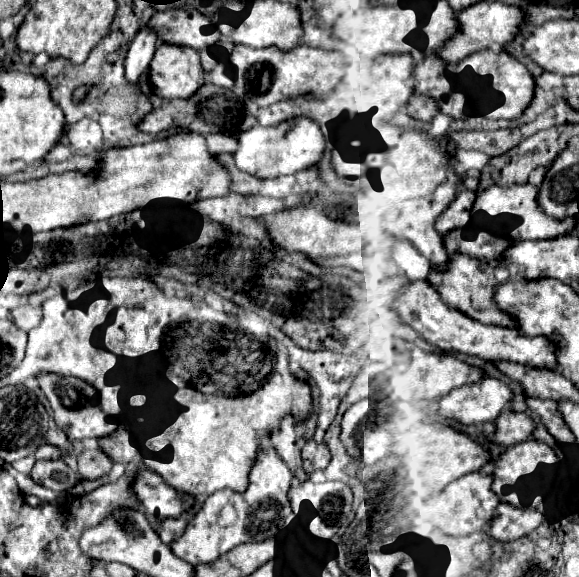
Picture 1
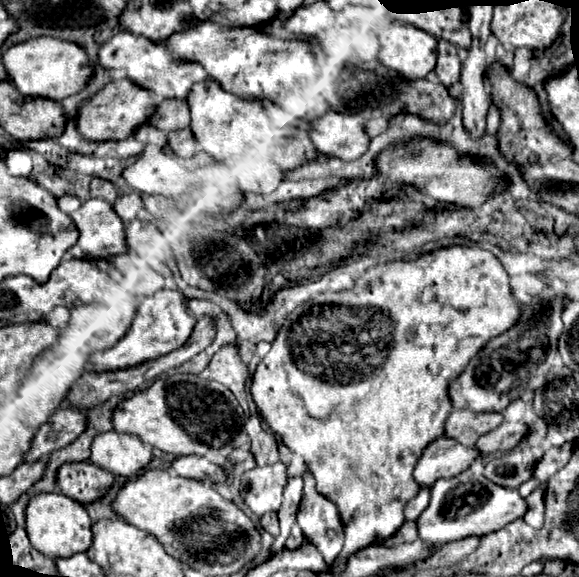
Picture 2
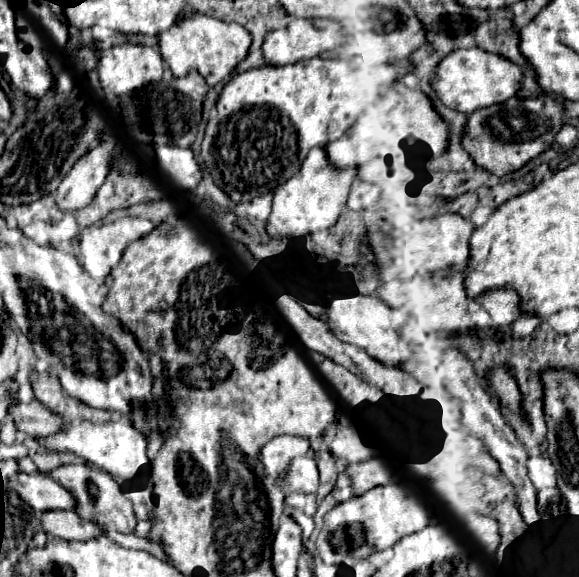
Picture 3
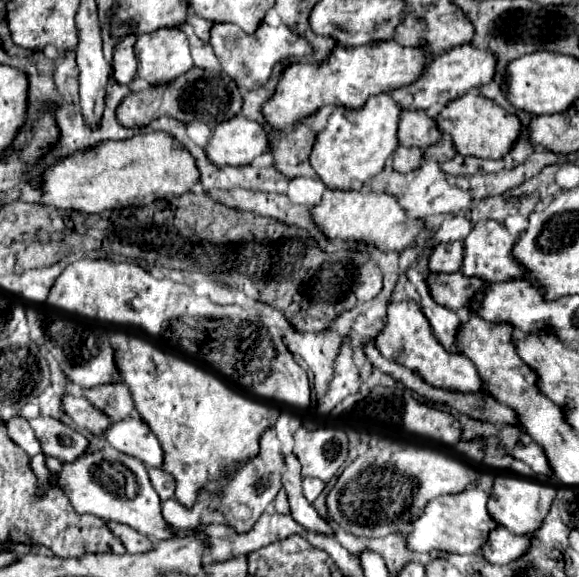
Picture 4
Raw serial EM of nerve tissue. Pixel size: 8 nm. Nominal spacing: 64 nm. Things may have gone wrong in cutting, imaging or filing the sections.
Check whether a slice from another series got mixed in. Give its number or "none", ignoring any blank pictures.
none

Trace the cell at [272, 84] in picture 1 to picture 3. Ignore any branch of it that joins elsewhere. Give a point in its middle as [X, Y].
[196, 41]

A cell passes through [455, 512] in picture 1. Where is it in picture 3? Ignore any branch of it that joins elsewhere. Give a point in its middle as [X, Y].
[427, 564]

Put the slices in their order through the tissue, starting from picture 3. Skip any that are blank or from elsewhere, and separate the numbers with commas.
3, 2, 4, 1

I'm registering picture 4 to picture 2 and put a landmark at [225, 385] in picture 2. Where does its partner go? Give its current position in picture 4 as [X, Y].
[337, 402]

